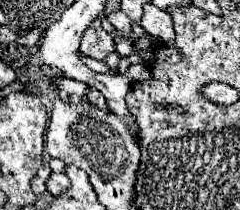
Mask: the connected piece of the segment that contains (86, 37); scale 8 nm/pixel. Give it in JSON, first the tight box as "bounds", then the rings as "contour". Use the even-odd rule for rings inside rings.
{"bounds":[79,29,115,61],"contour":[[[85,29],[79,51],[97,61],[105,61],[115,51],[115,37],[105,29]]]}

